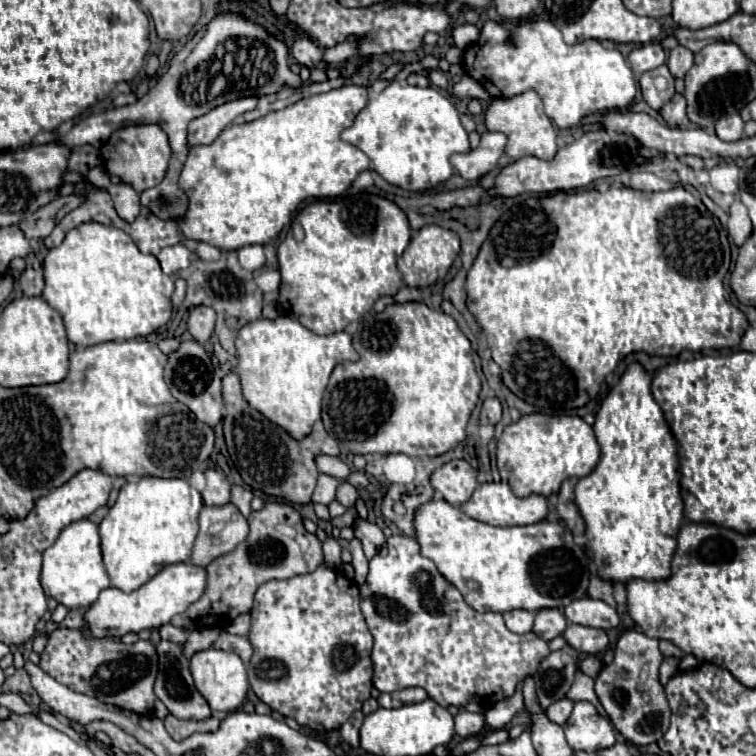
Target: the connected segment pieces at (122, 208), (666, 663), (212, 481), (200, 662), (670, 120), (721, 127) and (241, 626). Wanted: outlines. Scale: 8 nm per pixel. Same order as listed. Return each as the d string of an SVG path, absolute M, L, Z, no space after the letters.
M127 183L121 185L109 185L109 195L115 203L115 211L121 219L125 219L127 223L131 223L139 211L141 211L141 203L139 203L139 195L135 193L133 187L129 187Z
M667 657L667 659L663 659L663 663L661 663L661 683L663 685L677 673L679 663L681 663L679 657Z
M207 469L205 477L207 477L207 487L201 491L203 503L209 507L221 507L221 505L229 503L231 483L227 481L225 473L217 471L217 469Z
M219 649L199 651L191 657L191 675L195 679L197 691L201 691L201 695L207 699L207 703L213 711L233 713L239 707L243 707L243 701L245 701L247 689L249 689L249 681L247 681L245 665L239 655L219 651Z
M675 95L669 103L665 103L665 107L661 107L661 117L665 119L665 123L669 127L681 127L687 121L685 115L685 97L683 95Z
M733 113L733 115L723 115L715 129L717 129L717 137L723 139L723 141L739 141L743 135L743 119L739 117L739 113Z
M239 615L235 621L231 621L227 631L233 635L247 635L249 633L249 615Z

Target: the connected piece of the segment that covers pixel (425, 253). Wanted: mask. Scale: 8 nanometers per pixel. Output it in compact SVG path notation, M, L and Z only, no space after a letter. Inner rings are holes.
M425 225L411 239L409 247L405 249L401 259L397 261L397 267L403 273L403 279L409 287L423 289L423 287L433 285L439 277L445 277L457 255L459 255L459 235L457 233L443 229L439 225Z

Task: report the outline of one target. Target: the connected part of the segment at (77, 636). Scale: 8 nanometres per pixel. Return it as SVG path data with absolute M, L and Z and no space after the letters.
M57 627L41 655L41 669L55 681L77 693L97 697L103 703L117 705L141 715L153 715L153 683L157 677L157 653L149 641L125 645L113 639L89 639L81 629Z

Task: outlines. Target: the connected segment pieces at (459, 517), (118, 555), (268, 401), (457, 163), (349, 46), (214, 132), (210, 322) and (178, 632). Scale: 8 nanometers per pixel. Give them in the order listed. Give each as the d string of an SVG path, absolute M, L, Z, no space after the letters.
M441 499L429 501L417 509L415 529L421 555L429 557L437 565L441 575L461 591L465 601L475 611L507 613L513 609L563 609L573 603L573 599L587 595L589 563L585 551L573 541L571 531L561 521L539 521L523 527L493 527L467 517L463 511L459 511L459 507Z
M141 477L135 483L125 483L119 491L115 505L109 509L107 517L99 523L103 563L111 579L111 587L117 587L125 593L139 589L153 575L157 575L165 565L187 563L191 547L195 543L199 523L191 505L191 487L185 479L159 479L159 477Z
M277 317L277 319L257 319L253 323L247 323L239 335L237 335L237 373L241 377L241 387L247 403L261 411L269 421L283 427L291 437L303 439L311 433L313 423L321 417L321 399L325 393L325 387L329 383L329 375L333 367L341 361L357 361L359 355L351 345L351 335L345 331L333 333L333 335L315 335L309 329L305 329L299 321L291 317Z
M487 131L481 135L481 143L477 149L473 149L469 153L453 155L451 163L463 179L477 181L479 177L497 169L499 159L505 153L505 145L507 145L507 137L503 133Z
M349 39L349 41L345 41L345 43L339 43L337 47L331 47L331 49L327 49L325 51L325 63L343 63L343 61L347 61L349 57L353 57L357 53L357 49L355 49L355 41L353 39Z
M243 97L223 103L189 123L189 145L207 145L217 139L217 135L229 127L239 115L257 107L257 97Z
M199 305L191 309L189 319L187 319L187 329L195 341L199 343L209 341L213 327L215 327L215 311L211 307Z
M171 623L163 625L163 627L159 629L159 633L161 633L161 637L163 637L163 639L173 641L173 643L181 643L181 645L183 645L183 643L187 641L187 637L189 637L189 631L187 631L187 629L175 627L175 625L171 625Z

